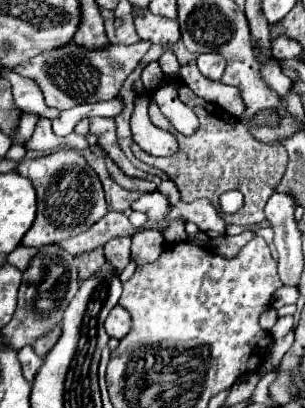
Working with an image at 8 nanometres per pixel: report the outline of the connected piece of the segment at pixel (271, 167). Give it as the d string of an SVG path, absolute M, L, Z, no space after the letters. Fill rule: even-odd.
M179 84L179 98L183 104L187 104L197 114L197 118L201 118L199 130L189 138L181 136L169 124L169 120L165 120L159 106L153 100L149 100L151 122L161 130L169 130L177 138L179 150L169 158L155 158L151 154L145 154L139 146L133 146L133 154L141 162L163 170L169 176L169 180L173 180L175 186L179 188L183 202L209 196L213 204L217 204L223 192L239 190L245 198L243 206L235 214L223 214L223 220L227 224L245 224L245 226L261 224L265 220L265 212L263 212L265 202L275 192L279 178L285 174L287 160L289 160L287 150L283 148L283 144L257 144L251 132L245 132L245 124L241 124L235 116L225 112L221 106L195 96L185 84Z

